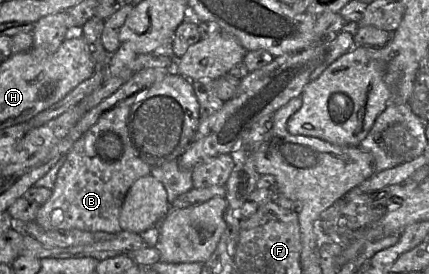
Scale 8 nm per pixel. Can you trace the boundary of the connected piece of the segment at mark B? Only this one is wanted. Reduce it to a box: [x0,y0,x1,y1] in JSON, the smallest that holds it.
[35,94,152,234]

